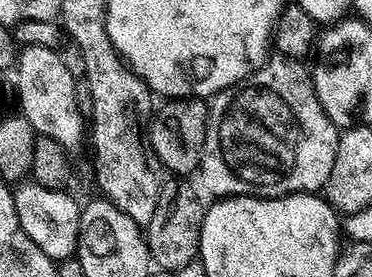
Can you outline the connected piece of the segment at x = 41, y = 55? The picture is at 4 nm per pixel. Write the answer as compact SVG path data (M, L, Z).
M42 46L23 47L17 55L17 70L21 115L27 118L37 135L54 138L64 149L75 152L86 140L86 118L80 112L77 79L62 63L59 51Z

